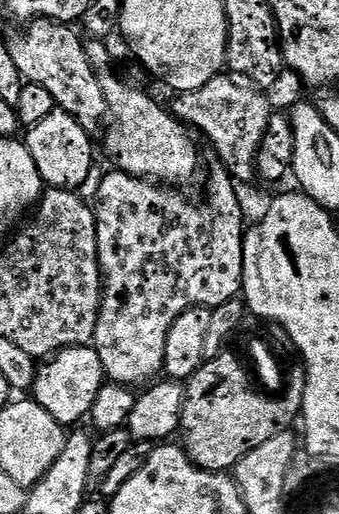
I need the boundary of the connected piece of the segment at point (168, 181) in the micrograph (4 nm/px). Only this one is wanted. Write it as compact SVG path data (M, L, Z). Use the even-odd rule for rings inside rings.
M89 39L85 41L87 59L93 64L93 71L99 79L99 87L103 89L103 99L109 108L108 116L114 117L114 121L108 122L109 134L105 137L105 149L109 152L109 157L114 161L116 168L122 173L130 173L132 177L144 177L154 183L160 183L166 187L185 187L197 177L197 145L189 138L185 131L186 126L173 116L168 108L165 109L153 97L148 97L145 93L136 93L133 89L128 89L121 82L119 74L113 70L113 65L109 62L109 49L106 42L101 39Z

